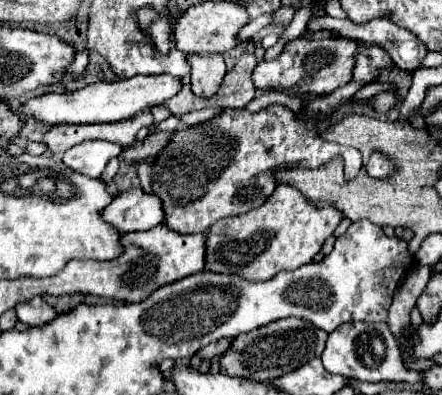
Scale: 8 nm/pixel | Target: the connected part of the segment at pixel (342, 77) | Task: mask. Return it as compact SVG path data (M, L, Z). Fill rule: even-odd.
M331 37L323 41L307 41L293 39L285 45L281 55L273 61L263 61L255 67L253 83L259 89L269 89L275 85L299 85L299 89L315 89L319 95L329 95L337 87L349 83L353 79L353 65L359 43L355 39Z

